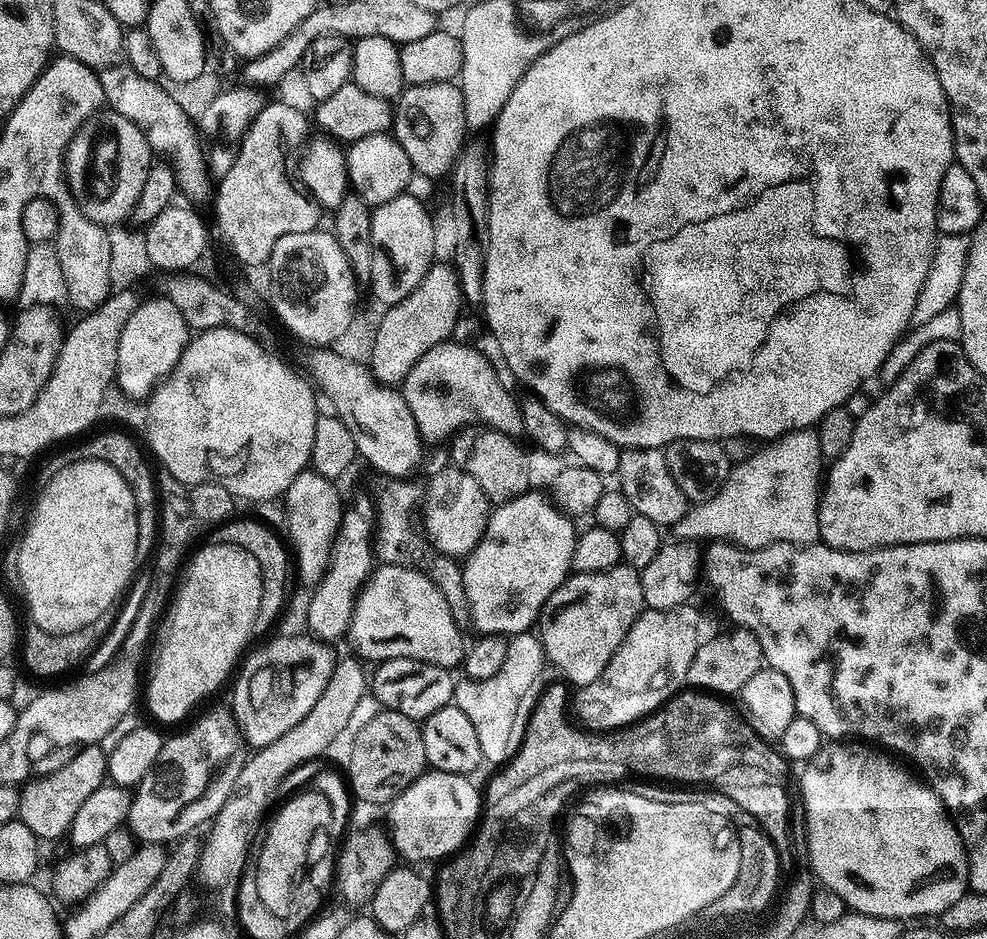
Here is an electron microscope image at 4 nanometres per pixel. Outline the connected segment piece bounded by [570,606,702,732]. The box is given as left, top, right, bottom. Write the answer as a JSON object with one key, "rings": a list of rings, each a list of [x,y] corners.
{"rings":[[[681,606],[670,610],[645,608],[634,622],[634,626],[630,626],[614,658],[610,658],[602,682],[585,684],[575,689],[574,699],[570,704],[574,716],[576,712],[575,719],[589,732],[611,732],[617,728],[627,728],[629,724],[652,715],[661,704],[667,702],[671,696],[675,696],[688,684],[690,662],[694,662],[694,654],[701,645],[698,638],[701,625],[702,619],[692,606]]]}

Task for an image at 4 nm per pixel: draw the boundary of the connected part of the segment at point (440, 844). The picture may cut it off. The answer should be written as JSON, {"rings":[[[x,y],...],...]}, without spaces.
{"rings":[[[428,770],[390,801],[386,808],[387,831],[393,849],[408,859],[405,861],[440,862],[465,847],[470,833],[477,827],[482,811],[481,793],[476,793],[470,781],[468,776]]]}

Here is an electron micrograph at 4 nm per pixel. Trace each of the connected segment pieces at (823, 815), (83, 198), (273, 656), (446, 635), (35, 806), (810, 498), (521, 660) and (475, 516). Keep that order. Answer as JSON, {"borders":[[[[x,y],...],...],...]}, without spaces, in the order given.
{"borders":[[[[828,742],[803,765],[804,773],[798,776],[798,786],[800,782],[800,796],[804,799],[804,820],[808,823],[808,860],[812,863],[810,872],[815,879],[825,889],[838,894],[853,913],[908,922],[911,921],[911,916],[932,916],[935,912],[936,915],[942,914],[950,906],[954,906],[954,902],[965,896],[969,891],[968,851],[964,849],[960,832],[936,791],[928,787],[923,779],[915,780],[906,769],[899,768],[891,758],[893,759],[891,755],[860,742]]],[[[104,110],[85,121],[69,142],[67,181],[86,218],[95,224],[120,226],[135,211],[153,163],[154,149],[144,135],[144,129],[122,114]]],[[[308,634],[304,636],[280,636],[272,639],[258,650],[245,657],[236,679],[232,692],[230,711],[237,726],[239,735],[251,745],[252,748],[264,748],[270,742],[286,734],[291,726],[296,726],[310,712],[314,703],[318,702],[322,690],[326,688],[330,674],[335,668],[336,656],[333,655],[327,643],[317,640]]],[[[384,562],[373,571],[352,609],[352,622],[348,625],[346,636],[347,639],[352,639],[352,644],[356,647],[355,655],[364,662],[414,658],[449,670],[459,669],[464,663],[465,633],[454,622],[454,614],[450,614],[450,606],[442,590],[438,590],[433,580],[424,575],[419,568],[405,566],[400,562]]],[[[89,744],[73,751],[72,756],[61,768],[53,770],[49,776],[41,780],[32,778],[23,785],[20,793],[20,815],[18,819],[30,830],[34,830],[36,839],[41,842],[56,840],[67,833],[68,827],[74,822],[74,814],[82,807],[82,802],[94,794],[100,785],[105,783],[108,774],[108,758],[99,744]]],[[[795,428],[783,436],[757,447],[756,453],[741,464],[732,465],[726,482],[714,498],[691,507],[674,526],[684,542],[731,542],[741,548],[765,548],[771,544],[807,546],[820,540],[820,493],[822,491],[822,457],[818,434],[812,428]]],[[[526,631],[519,632],[508,640],[506,662],[502,662],[502,667],[498,669],[498,674],[494,674],[494,678],[456,680],[454,703],[474,725],[474,730],[478,733],[478,743],[482,745],[482,754],[489,765],[507,764],[520,748],[528,717],[536,707],[538,693],[542,688],[539,680],[544,676],[544,668],[546,669],[544,644],[539,635]]],[[[463,467],[444,468],[432,476],[428,484],[428,493],[424,496],[424,528],[423,531],[432,538],[431,544],[437,551],[457,558],[467,557],[476,549],[482,534],[488,525],[490,501],[474,482],[474,478]]]]}

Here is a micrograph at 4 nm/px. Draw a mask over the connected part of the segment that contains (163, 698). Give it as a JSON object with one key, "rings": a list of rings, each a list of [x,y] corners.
{"rings":[[[211,543],[198,549],[192,561],[187,561],[175,585],[174,595],[163,613],[162,626],[155,629],[150,644],[152,669],[146,672],[148,708],[164,724],[178,723],[183,716],[190,715],[192,708],[198,707],[211,692],[218,691],[224,679],[233,675],[238,661],[245,655],[244,647],[248,639],[254,636],[254,618],[258,614],[258,602],[262,602],[262,570],[258,570],[254,554],[246,554],[246,550],[233,544]]]}

